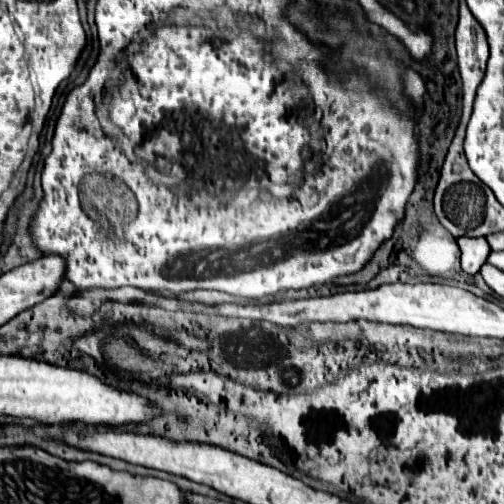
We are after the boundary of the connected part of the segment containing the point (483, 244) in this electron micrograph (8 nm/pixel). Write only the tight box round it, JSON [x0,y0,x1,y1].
[457,238,491,274]

